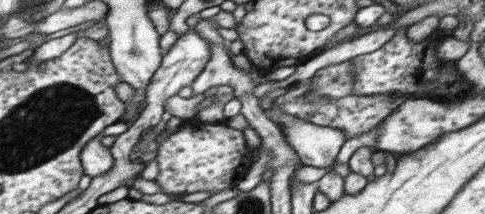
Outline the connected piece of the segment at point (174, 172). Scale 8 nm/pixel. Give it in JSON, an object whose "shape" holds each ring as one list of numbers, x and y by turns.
{"shape":[[199,120,185,122,175,132,170,134,156,150,158,173,154,181,165,194,175,194,178,197,191,192,201,190,215,194,224,188,231,188,235,180,241,178,241,174,247,170,243,168,243,162,247,160,247,145,244,141,242,131,225,126,223,123,204,123]]}

